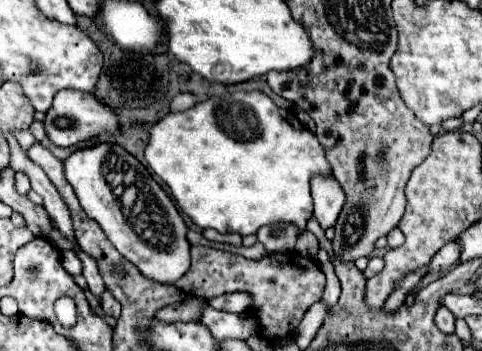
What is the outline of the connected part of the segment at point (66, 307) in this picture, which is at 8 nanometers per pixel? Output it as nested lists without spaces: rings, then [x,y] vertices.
[[[59,296],[55,302],[55,316],[63,328],[71,328],[77,324],[77,306],[71,296]]]

